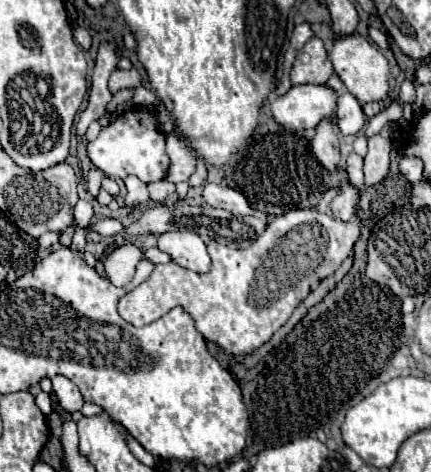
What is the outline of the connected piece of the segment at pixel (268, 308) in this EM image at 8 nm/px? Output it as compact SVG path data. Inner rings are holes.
M294 209L270 221L262 237L248 249L230 249L214 239L208 241L212 259L208 273L200 275L176 263L156 265L154 273L140 287L120 299L118 311L124 321L142 327L180 305L194 319L198 333L206 341L218 345L226 355L246 357L270 341L308 297L312 285L334 275L340 263L352 255L358 235L360 223L356 217L342 223L324 213Z

